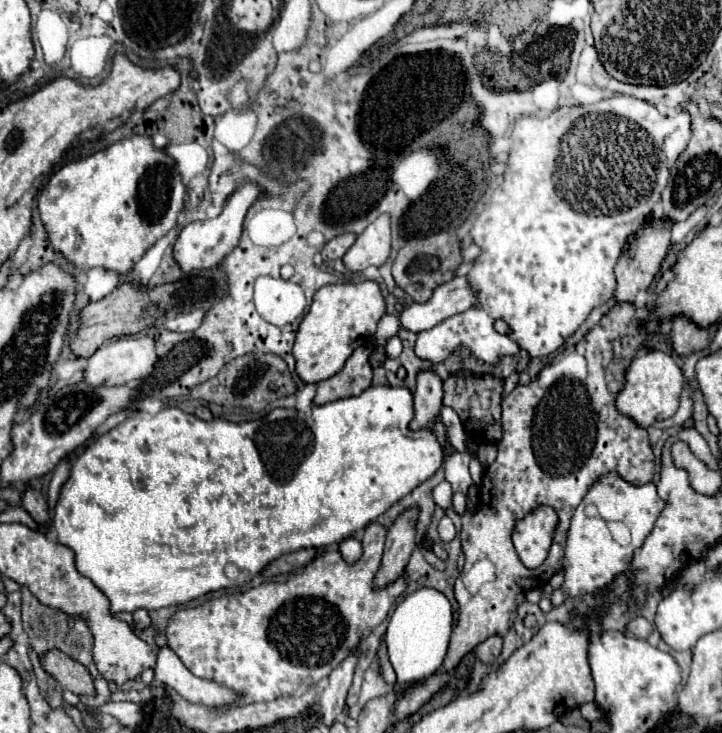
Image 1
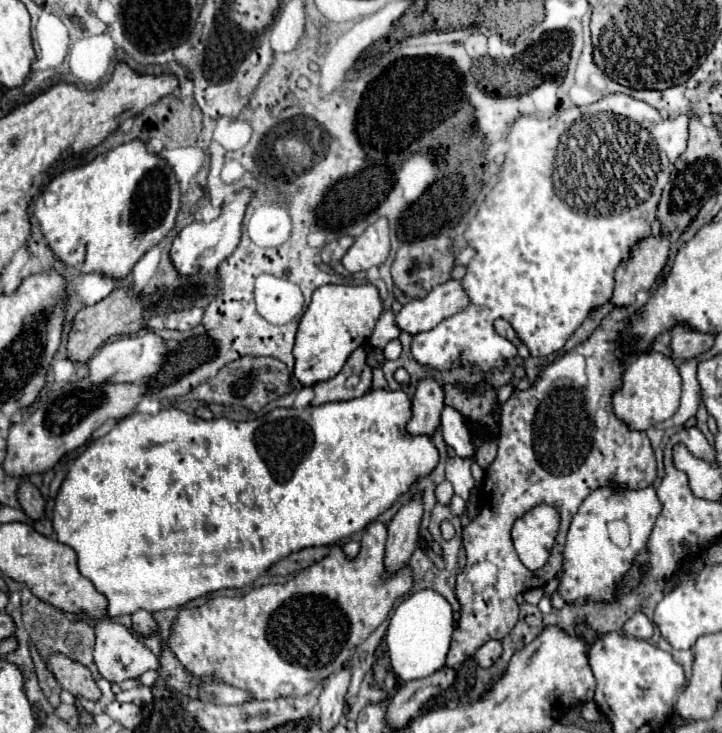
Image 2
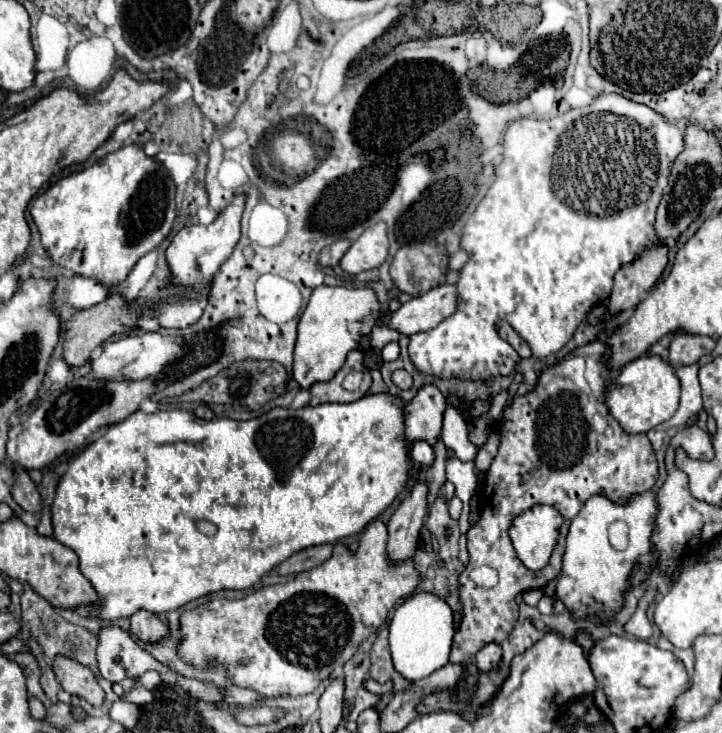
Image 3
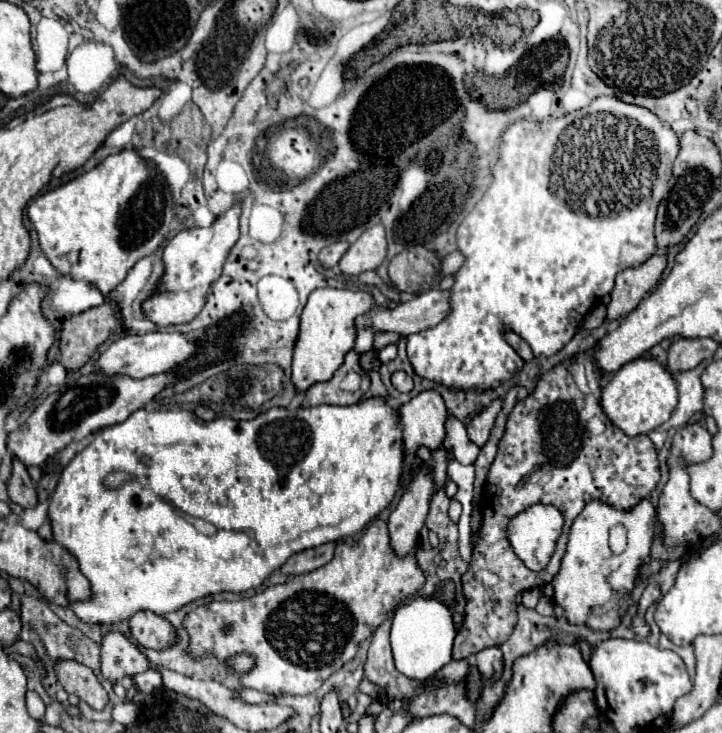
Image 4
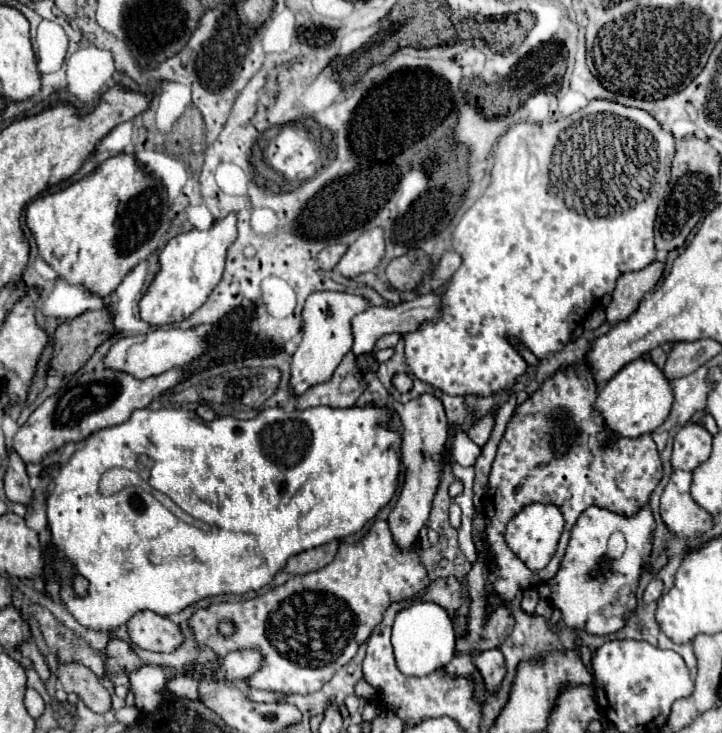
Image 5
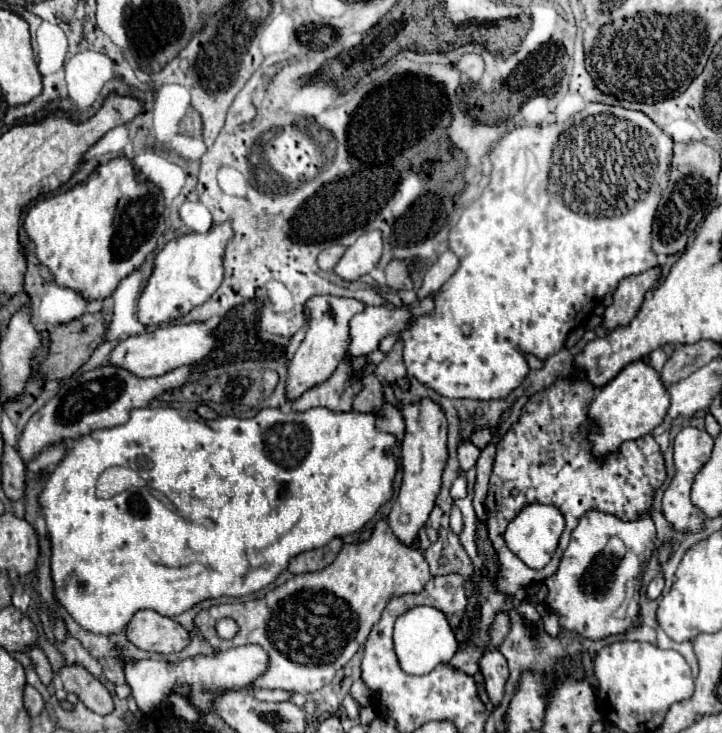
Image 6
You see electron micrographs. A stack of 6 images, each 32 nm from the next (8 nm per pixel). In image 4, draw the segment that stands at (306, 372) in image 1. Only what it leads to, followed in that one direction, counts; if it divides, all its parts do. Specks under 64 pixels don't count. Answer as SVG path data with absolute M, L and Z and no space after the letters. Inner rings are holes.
M320 288L308 296L306 308L300 316L300 340L292 358L292 384L298 392L306 392L312 384L332 378L332 374L344 362L344 356L352 350L352 340L356 340L356 328L352 328L352 320L360 316L360 312L368 312L372 306L374 300L368 292Z

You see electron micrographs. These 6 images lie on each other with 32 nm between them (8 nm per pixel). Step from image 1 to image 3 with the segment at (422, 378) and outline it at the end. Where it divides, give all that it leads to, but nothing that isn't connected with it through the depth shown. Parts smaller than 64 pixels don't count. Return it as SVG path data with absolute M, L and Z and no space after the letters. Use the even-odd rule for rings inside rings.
M424 386L404 406L404 436L408 444L424 440L430 446L442 436L442 418L446 400L436 386Z

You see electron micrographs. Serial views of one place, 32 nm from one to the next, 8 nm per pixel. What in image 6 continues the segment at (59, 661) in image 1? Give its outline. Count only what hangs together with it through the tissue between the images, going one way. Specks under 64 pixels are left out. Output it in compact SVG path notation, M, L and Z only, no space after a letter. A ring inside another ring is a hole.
M62 666L60 678L64 682L66 692L74 692L86 708L96 714L110 714L114 710L114 702L106 686L92 676L88 670L80 666Z

